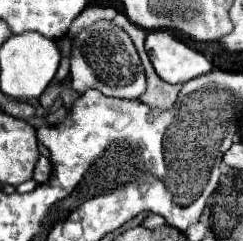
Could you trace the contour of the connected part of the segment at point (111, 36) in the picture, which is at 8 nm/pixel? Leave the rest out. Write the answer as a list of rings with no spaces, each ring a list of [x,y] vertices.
[[[95,21],[91,27],[79,31],[73,37],[71,87],[77,93],[95,87],[109,97],[125,97],[125,99],[137,99],[141,97],[141,93],[145,93],[147,79],[145,79],[145,69],[141,65],[139,53],[131,37],[113,21]]]

